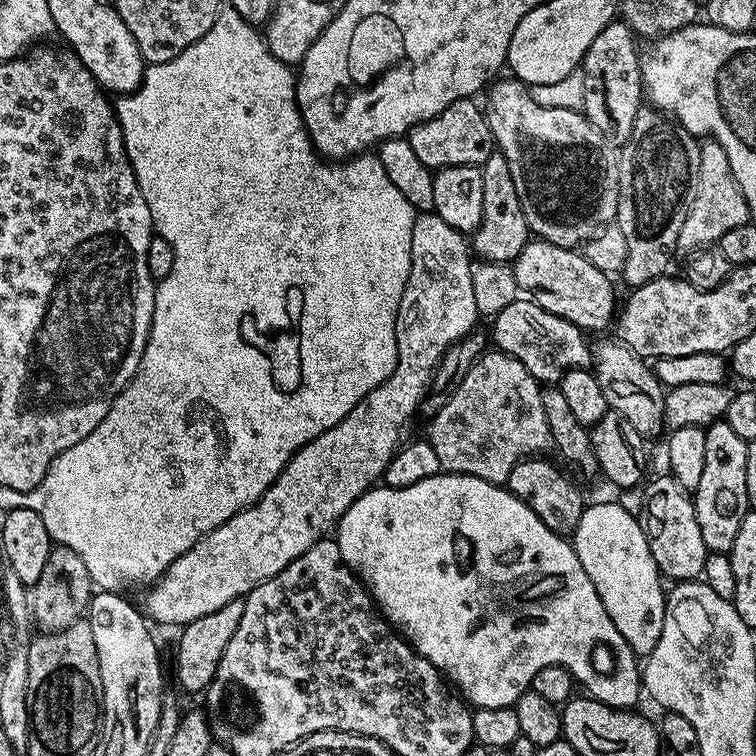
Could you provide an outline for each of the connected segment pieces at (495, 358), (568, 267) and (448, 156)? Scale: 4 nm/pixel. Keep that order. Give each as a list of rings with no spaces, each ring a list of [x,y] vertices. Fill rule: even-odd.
[[[499,350],[485,351],[470,366],[466,378],[462,378],[454,394],[450,394],[446,406],[442,406],[442,410],[431,417],[429,424],[432,425],[428,428],[426,439],[434,446],[434,454],[438,454],[438,462],[445,473],[482,478],[501,486],[507,485],[510,470],[514,470],[520,460],[547,453],[552,448],[550,425],[546,422],[546,410],[542,410],[540,381],[533,378],[530,370],[518,362],[518,358]]]
[[[532,238],[515,260],[511,261],[511,266],[521,293],[542,306],[542,310],[550,310],[550,314],[566,318],[588,334],[613,327],[614,317],[618,312],[616,288],[612,285],[613,277],[598,270],[598,266],[586,259],[583,251],[554,246],[545,240]]]
[[[472,98],[459,100],[446,106],[442,114],[421,124],[415,124],[406,134],[410,150],[414,150],[414,158],[419,158],[426,167],[433,170],[450,166],[475,168],[486,163],[494,155],[494,141],[485,109],[481,105],[479,108],[476,102]]]

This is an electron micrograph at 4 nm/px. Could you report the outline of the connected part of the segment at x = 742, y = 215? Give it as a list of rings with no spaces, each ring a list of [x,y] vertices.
[[[708,138],[700,144],[700,165],[698,166],[698,190],[690,212],[678,233],[675,251],[680,254],[696,252],[699,248],[719,245],[726,230],[749,223],[748,203],[730,170],[726,150],[715,139]]]

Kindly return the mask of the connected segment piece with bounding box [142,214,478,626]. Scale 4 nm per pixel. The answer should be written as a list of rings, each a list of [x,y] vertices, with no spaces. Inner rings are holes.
[[[435,214],[417,215],[414,222],[414,230],[412,231],[410,274],[406,282],[406,290],[402,290],[402,302],[398,306],[398,314],[396,315],[397,354],[394,374],[390,374],[390,378],[386,378],[386,382],[382,382],[382,386],[370,390],[370,394],[366,394],[366,398],[362,398],[362,402],[358,402],[358,406],[354,406],[354,410],[350,410],[350,414],[346,414],[346,418],[342,418],[342,422],[338,422],[338,426],[327,428],[322,435],[311,440],[306,446],[302,446],[300,451],[295,452],[292,455],[292,461],[280,471],[278,478],[260,495],[260,499],[256,503],[246,510],[234,514],[234,518],[222,522],[222,526],[210,530],[210,534],[201,536],[198,542],[194,542],[194,546],[190,546],[190,550],[186,550],[186,554],[182,554],[160,575],[160,579],[145,591],[148,593],[144,596],[144,604],[142,603],[143,611],[146,613],[149,621],[155,622],[157,620],[160,624],[183,626],[194,622],[194,618],[206,618],[206,614],[214,614],[214,610],[222,610],[222,606],[226,606],[226,602],[234,602],[247,597],[248,593],[256,589],[262,582],[274,578],[282,570],[286,570],[286,566],[290,566],[290,562],[294,562],[302,554],[306,554],[306,550],[310,550],[310,546],[314,546],[319,540],[325,539],[335,529],[339,520],[344,517],[346,510],[350,510],[350,506],[354,501],[383,477],[386,466],[394,458],[394,454],[399,452],[402,447],[402,441],[405,439],[405,437],[403,438],[404,427],[411,422],[412,415],[414,417],[417,415],[420,403],[424,401],[425,396],[428,394],[428,387],[432,385],[432,379],[436,373],[437,366],[440,364],[440,359],[444,357],[446,350],[450,350],[459,340],[464,339],[469,332],[477,327],[478,313],[474,306],[474,290],[470,283],[470,270],[473,263],[473,257],[470,255],[470,244],[466,239],[465,233],[454,230],[454,226],[446,226],[446,222],[442,222],[442,218],[438,218]]]

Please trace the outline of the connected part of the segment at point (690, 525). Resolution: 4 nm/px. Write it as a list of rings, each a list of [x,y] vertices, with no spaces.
[[[663,474],[657,480],[649,479],[644,487],[644,505],[638,515],[643,524],[646,540],[657,563],[660,575],[668,575],[674,581],[699,581],[704,574],[709,551],[702,542],[702,530],[698,530],[696,505],[677,480]]]

